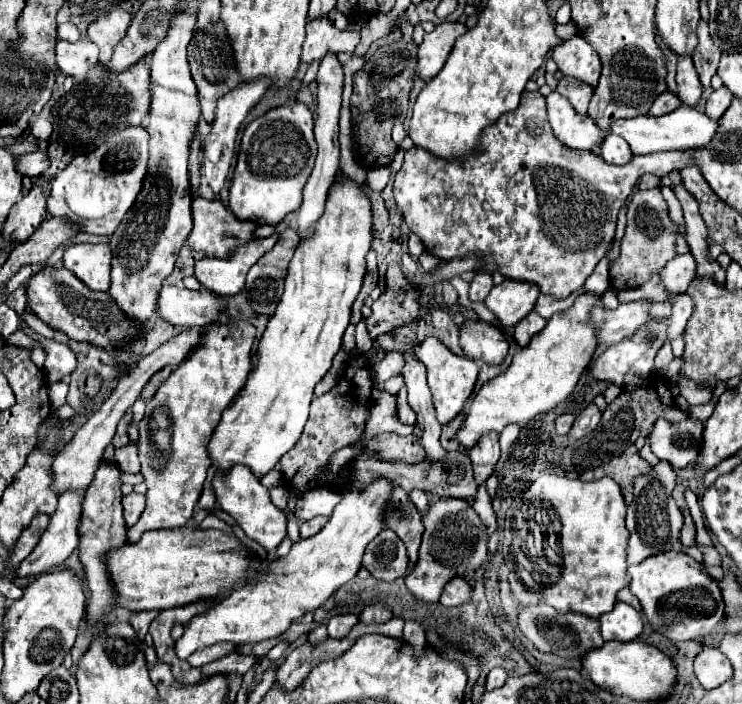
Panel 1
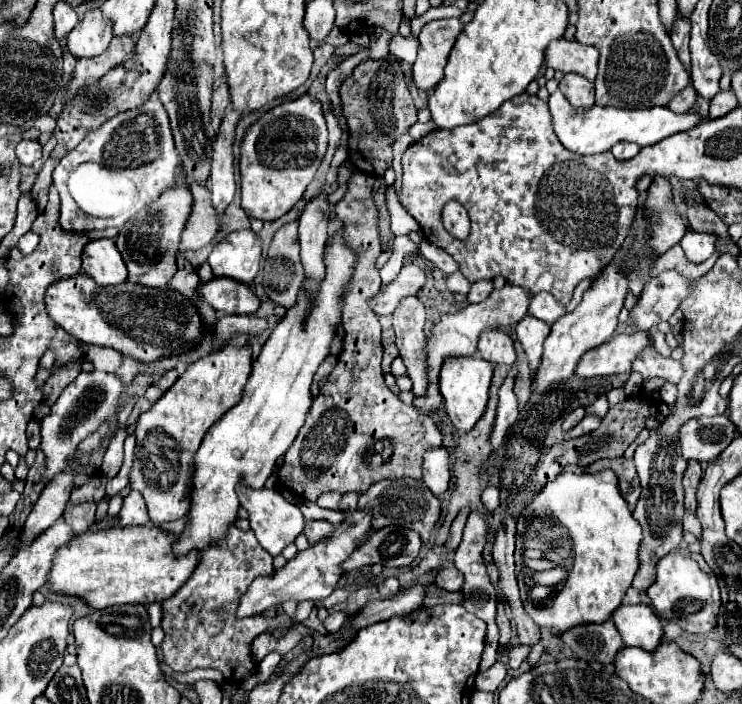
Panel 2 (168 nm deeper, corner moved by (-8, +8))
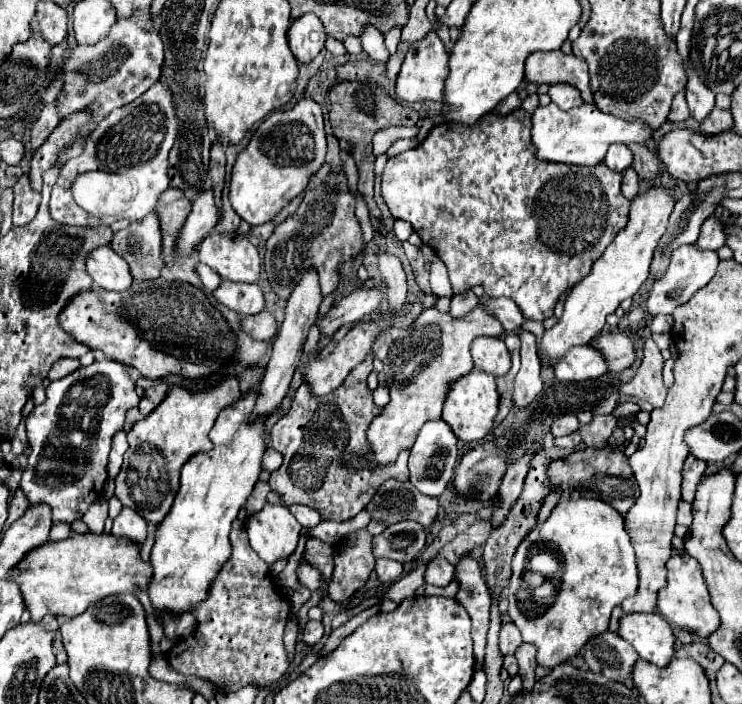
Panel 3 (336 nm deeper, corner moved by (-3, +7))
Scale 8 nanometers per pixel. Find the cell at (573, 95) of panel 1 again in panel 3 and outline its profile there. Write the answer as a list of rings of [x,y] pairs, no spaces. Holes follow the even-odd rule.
[[[553,84],[549,88],[549,96],[551,96],[551,102],[555,102],[561,110],[571,110],[583,104],[579,90],[573,86],[565,86],[565,84]]]

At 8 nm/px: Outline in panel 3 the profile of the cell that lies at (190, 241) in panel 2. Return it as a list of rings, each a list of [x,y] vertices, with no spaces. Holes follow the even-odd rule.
[[[177,188],[165,190],[157,200],[155,214],[161,224],[161,236],[163,236],[161,248],[165,262],[169,262],[173,256],[173,242],[177,240],[177,230],[181,230],[181,222],[185,222],[185,218],[189,216],[189,206],[191,202]]]

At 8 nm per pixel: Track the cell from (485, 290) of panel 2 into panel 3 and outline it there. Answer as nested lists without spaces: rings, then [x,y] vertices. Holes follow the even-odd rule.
[[[467,290],[465,294],[457,294],[451,298],[451,306],[449,306],[449,314],[453,318],[463,318],[465,314],[469,314],[473,308],[477,306],[477,296]]]

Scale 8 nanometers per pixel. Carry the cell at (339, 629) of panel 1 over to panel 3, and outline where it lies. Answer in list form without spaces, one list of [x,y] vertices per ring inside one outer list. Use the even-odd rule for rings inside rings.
[[[313,620],[307,622],[305,628],[303,628],[303,642],[307,646],[315,646],[315,644],[321,642],[321,638],[323,638],[323,624],[321,622],[313,622]]]

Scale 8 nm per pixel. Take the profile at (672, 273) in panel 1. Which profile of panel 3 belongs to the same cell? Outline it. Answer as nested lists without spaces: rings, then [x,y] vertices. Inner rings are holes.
[[[711,216],[709,220],[703,222],[701,226],[701,236],[697,240],[697,248],[699,250],[719,250],[721,246],[725,246],[725,226],[717,216]]]

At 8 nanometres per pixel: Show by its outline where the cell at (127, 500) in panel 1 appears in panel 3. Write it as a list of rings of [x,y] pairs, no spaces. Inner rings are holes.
[[[123,508],[121,514],[113,520],[113,536],[125,538],[135,544],[143,544],[147,538],[147,522],[137,512]]]

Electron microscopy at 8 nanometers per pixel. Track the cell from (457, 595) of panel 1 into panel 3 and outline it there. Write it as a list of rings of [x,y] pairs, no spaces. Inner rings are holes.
[[[435,556],[429,564],[427,564],[427,572],[425,572],[425,582],[433,584],[433,586],[447,586],[453,578],[455,568],[441,556]]]

